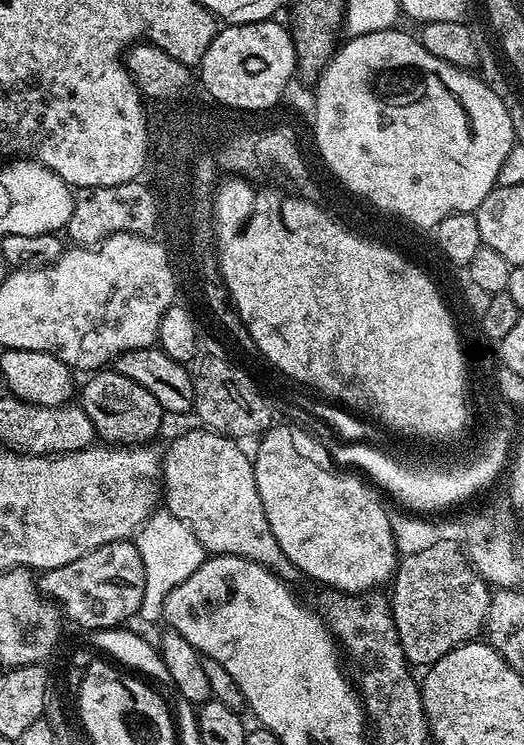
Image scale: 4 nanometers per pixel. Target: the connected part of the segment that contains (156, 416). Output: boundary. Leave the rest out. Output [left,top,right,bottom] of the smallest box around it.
[78,370,166,446]

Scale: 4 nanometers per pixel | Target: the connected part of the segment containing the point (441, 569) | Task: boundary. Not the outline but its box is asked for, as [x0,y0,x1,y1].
[390,539,492,665]

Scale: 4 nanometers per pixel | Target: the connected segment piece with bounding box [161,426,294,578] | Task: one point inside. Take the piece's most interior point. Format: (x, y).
(209, 483)

